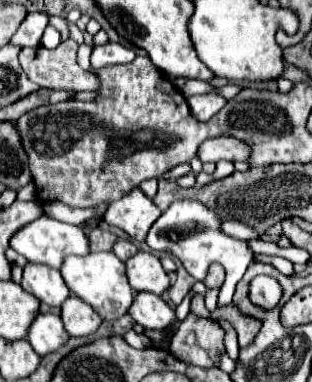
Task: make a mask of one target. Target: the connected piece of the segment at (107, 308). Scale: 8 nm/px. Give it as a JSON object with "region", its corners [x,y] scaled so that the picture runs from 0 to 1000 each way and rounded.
{"region":[[[292,660],[279,670],[221,670],[196,696],[196,717],[221,759],[266,791],[298,801],[298,812],[330,838],[375,838],[401,827],[439,775],[439,764],[407,738],[401,691],[362,660]]]}

